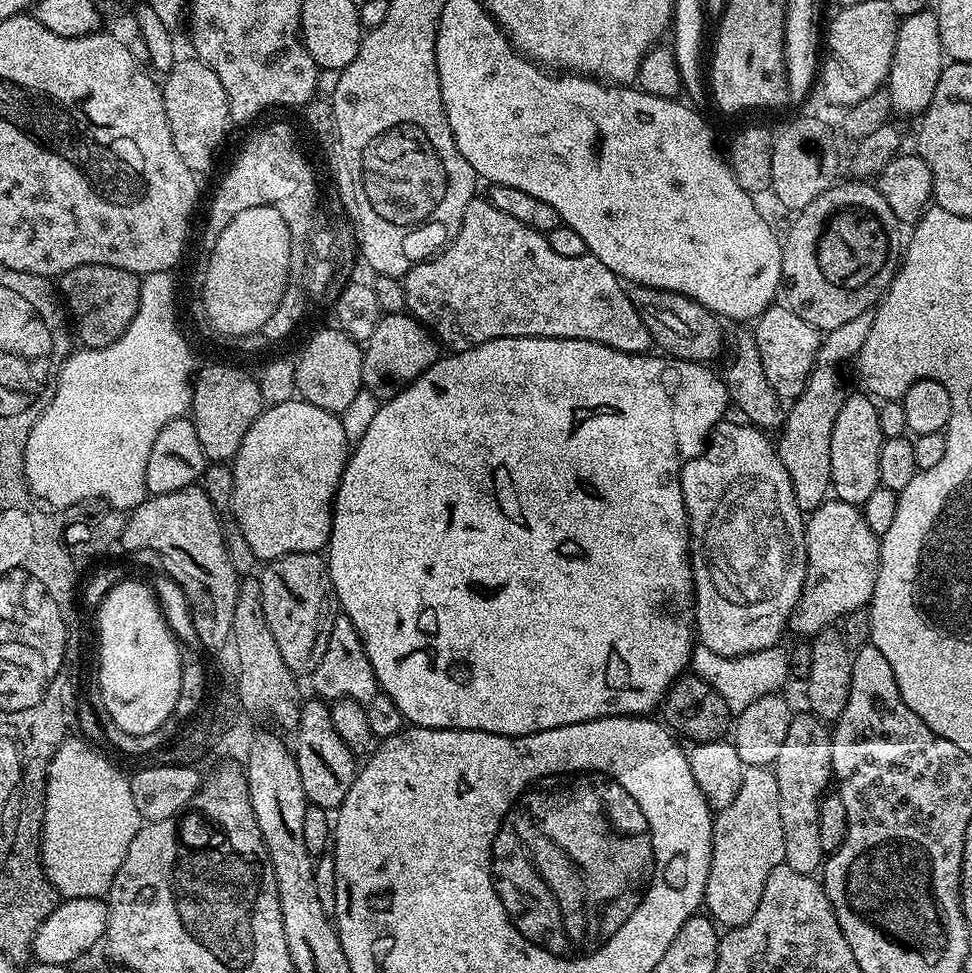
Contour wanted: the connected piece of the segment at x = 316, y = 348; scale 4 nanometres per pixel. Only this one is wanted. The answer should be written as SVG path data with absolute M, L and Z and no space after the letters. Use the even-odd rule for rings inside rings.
M324 332L324 335L317 336L300 362L299 399L318 406L318 410L337 414L344 412L346 406L350 406L350 402L354 402L354 394L358 394L362 390L363 361L363 347L360 344L352 347L351 341L344 339L340 333Z

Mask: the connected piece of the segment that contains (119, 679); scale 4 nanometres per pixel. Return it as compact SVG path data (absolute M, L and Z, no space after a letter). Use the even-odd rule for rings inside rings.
M118 582L113 583L105 591L105 600L102 601L104 606L104 612L100 615L100 632L104 636L104 696L106 697L106 707L112 708L112 717L114 722L119 722L122 725L122 730L126 734L134 736L144 736L158 730L163 723L166 723L168 719L173 717L175 710L175 703L178 702L179 694L176 692L177 686L177 674L176 672L180 668L180 657L176 655L176 648L172 648L172 640L168 636L168 624L166 621L160 624L160 617L162 613L156 614L156 606L158 601L154 604L152 602L156 599L156 596L148 596L148 592L144 592L144 588L136 588L136 584L119 584Z

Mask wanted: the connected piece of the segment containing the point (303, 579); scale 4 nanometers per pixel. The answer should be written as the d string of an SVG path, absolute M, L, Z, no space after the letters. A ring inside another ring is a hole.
M299 552L298 554L284 555L280 559L269 561L259 573L262 588L262 600L264 616L268 622L268 628L278 646L286 666L295 675L309 675L321 661L325 653L326 645L333 630L336 617L340 614L336 591L333 590L333 582L329 576L327 561L323 555L314 552Z

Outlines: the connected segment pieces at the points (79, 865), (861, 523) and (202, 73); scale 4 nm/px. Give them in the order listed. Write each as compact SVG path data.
M71 743L60 751L58 756L52 756L56 763L53 763L51 787L45 788L45 814L43 836L40 839L40 862L44 866L44 872L48 876L48 880L61 897L73 900L74 898L94 898L95 896L107 897L110 886L114 882L114 878L118 874L118 870L122 866L122 862L126 858L126 854L130 850L130 842L134 842L134 838L139 834L140 829L136 827L136 809L132 805L129 791L131 788L131 779L127 775L123 776L119 767L109 767L100 757L92 755L84 749L83 744Z
M829 498L807 517L804 541L806 578L790 628L801 632L801 637L811 638L851 612L861 611L871 601L880 569L880 537L866 526L864 513L857 505Z
M199 58L191 59L177 59L163 79L161 92L167 120L174 129L176 144L182 156L192 167L203 169L208 161L217 159L216 151L224 140L224 131L230 125L228 95L218 74L214 74L210 66L203 64Z

